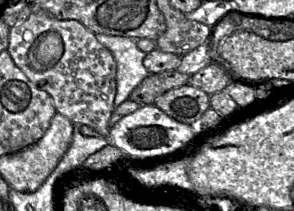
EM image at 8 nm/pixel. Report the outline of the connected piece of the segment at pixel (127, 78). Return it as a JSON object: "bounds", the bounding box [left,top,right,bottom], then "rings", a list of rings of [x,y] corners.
{"bounds":[95,34,149,108],"rings":[[[104,34],[95,36],[97,41],[112,53],[117,64],[114,99],[114,107],[117,108],[129,99],[132,90],[149,75],[143,65],[146,53],[137,47],[136,42],[139,39]]]}

